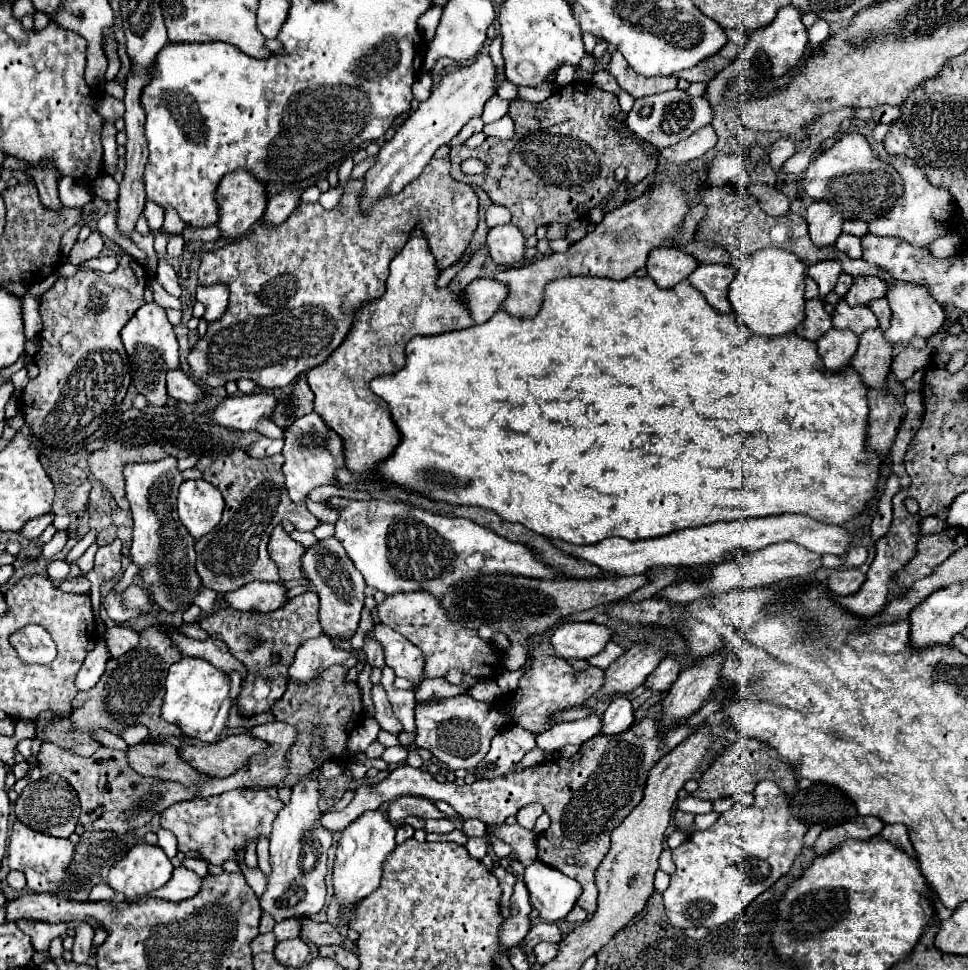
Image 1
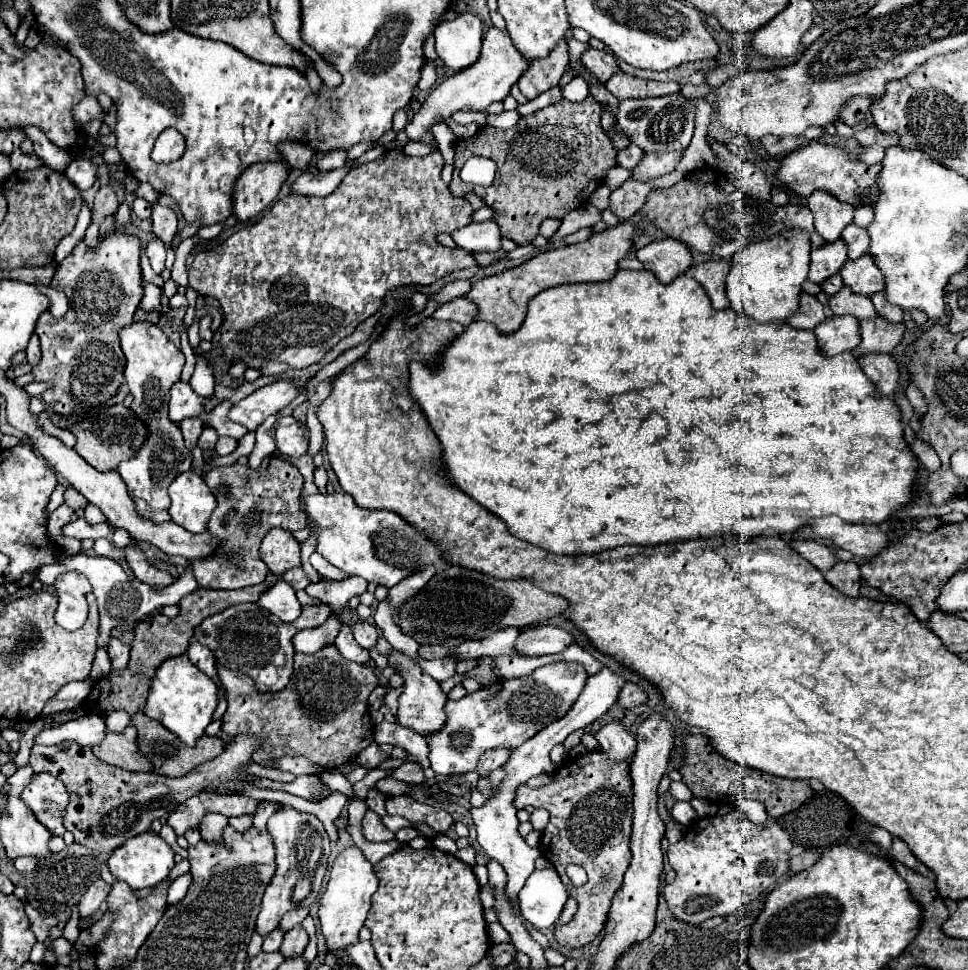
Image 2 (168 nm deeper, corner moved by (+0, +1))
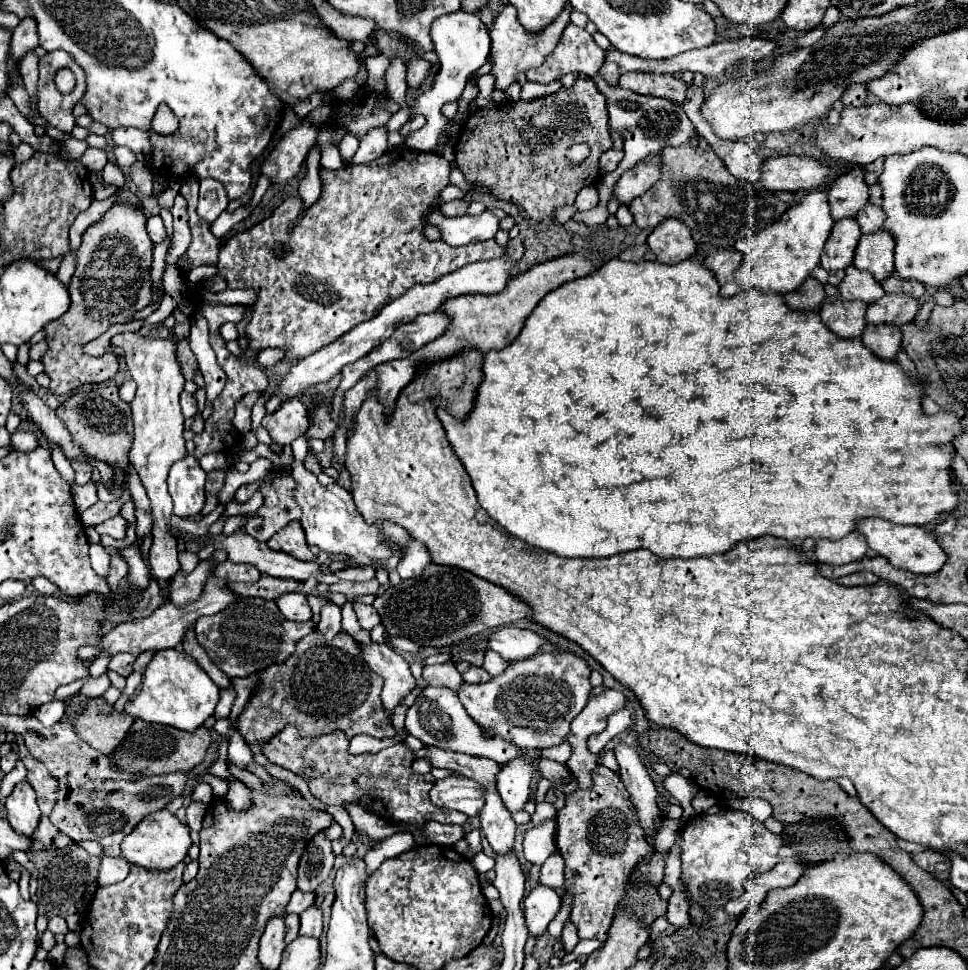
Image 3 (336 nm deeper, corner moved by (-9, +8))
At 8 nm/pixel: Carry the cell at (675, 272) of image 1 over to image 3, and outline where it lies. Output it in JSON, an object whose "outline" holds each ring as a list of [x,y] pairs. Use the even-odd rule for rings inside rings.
{"outline":[[[670,218],[664,220],[646,240],[648,248],[662,264],[678,264],[696,252],[696,242],[682,222]]]}

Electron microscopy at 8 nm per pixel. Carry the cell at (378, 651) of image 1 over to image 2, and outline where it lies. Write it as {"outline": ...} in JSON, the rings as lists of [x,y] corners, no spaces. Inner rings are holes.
{"outline":[[[357,621],[353,627],[353,637],[355,641],[365,647],[365,649],[371,649],[377,645],[377,627],[371,623],[371,621]]]}

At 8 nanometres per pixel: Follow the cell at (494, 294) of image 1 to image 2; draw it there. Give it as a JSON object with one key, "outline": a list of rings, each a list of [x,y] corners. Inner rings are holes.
{"outline":[[[457,297],[457,299],[453,299],[453,301],[449,301],[449,303],[441,305],[441,307],[437,307],[431,317],[433,319],[443,319],[443,321],[457,321],[463,327],[467,327],[467,325],[473,323],[475,313],[477,313],[477,307],[473,303],[469,303],[463,297]]]}

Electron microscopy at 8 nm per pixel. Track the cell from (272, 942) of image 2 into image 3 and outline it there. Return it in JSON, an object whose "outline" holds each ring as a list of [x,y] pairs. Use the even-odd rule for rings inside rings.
{"outline":[[[286,914],[286,944],[290,944],[296,936],[298,936],[298,916],[294,914]]]}

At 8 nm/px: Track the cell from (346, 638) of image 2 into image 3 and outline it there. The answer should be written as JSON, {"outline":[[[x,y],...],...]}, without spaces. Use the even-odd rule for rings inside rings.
{"outline":[[[360,644],[360,650],[366,664],[384,678],[382,704],[392,716],[398,702],[414,688],[414,676],[408,668],[408,662],[388,644]]]}

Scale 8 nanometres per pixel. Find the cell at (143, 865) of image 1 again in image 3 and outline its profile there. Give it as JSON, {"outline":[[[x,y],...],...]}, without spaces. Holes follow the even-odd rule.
{"outline":[[[158,810],[152,816],[146,816],[138,828],[134,828],[132,834],[128,834],[122,842],[122,858],[126,858],[130,864],[140,866],[150,872],[166,872],[174,864],[182,862],[188,854],[192,840],[190,840],[190,830],[188,826],[180,824],[180,820],[170,814],[168,810]]]}

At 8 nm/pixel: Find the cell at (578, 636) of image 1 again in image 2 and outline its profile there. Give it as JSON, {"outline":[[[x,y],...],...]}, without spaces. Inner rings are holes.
{"outline":[[[533,627],[523,629],[513,643],[513,649],[525,657],[539,657],[547,653],[559,653],[573,643],[569,631],[559,627]]]}

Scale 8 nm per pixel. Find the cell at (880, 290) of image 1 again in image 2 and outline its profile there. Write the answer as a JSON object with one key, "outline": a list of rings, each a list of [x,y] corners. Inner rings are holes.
{"outline":[[[869,253],[861,255],[855,261],[849,259],[841,269],[841,277],[843,277],[843,283],[849,285],[855,293],[861,293],[867,297],[885,289],[883,275],[877,269],[877,265]]]}

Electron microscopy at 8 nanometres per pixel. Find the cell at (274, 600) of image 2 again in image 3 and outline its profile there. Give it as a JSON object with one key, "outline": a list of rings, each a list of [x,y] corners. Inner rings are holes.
{"outline":[[[288,592],[282,594],[276,600],[280,612],[288,618],[288,620],[296,620],[296,622],[306,622],[312,618],[312,610],[306,602],[306,596],[302,592]]]}

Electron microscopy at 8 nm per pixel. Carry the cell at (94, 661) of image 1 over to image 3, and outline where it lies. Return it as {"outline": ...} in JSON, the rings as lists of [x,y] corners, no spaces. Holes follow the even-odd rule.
{"outline":[[[50,700],[50,702],[42,704],[34,714],[38,716],[38,720],[44,726],[52,726],[64,716],[64,700]]]}

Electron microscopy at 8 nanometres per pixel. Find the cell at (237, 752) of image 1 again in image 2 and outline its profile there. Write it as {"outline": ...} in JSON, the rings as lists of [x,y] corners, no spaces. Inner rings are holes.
{"outline":[[[135,713],[135,715],[131,715],[131,719],[133,719],[133,725],[137,727],[137,745],[139,745],[139,751],[149,759],[149,763],[153,763],[153,773],[157,773],[157,775],[183,777],[191,769],[195,769],[197,765],[217,757],[225,749],[221,739],[209,737],[209,735],[203,735],[201,739],[197,739],[195,747],[187,747],[185,743],[181,743],[181,739],[177,739],[177,735],[173,735],[161,723],[145,717],[143,713]]]}

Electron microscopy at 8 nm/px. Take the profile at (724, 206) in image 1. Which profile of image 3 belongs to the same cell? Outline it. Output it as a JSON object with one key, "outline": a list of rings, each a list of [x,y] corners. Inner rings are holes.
{"outline":[[[694,136],[690,144],[664,148],[660,154],[664,162],[662,178],[646,194],[628,204],[638,228],[656,228],[666,218],[676,218],[692,230],[696,242],[734,248],[738,240],[764,230],[790,208],[790,204],[780,202],[776,192],[734,178],[700,136]]]}

